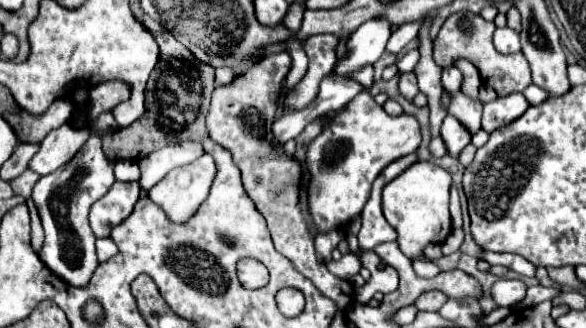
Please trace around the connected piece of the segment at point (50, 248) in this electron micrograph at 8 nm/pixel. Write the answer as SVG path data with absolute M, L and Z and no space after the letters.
M111 111L101 113L97 119L91 121L91 135L87 143L75 153L75 157L57 171L53 171L51 175L41 177L33 187L31 199L37 205L45 233L43 249L39 257L67 285L85 287L95 267L99 265L95 255L95 236L89 227L87 211L91 203L99 199L99 195L103 195L107 187L111 187L111 181L115 181L113 163L103 155L101 149L101 135L115 129L119 129L119 125L113 113Z

